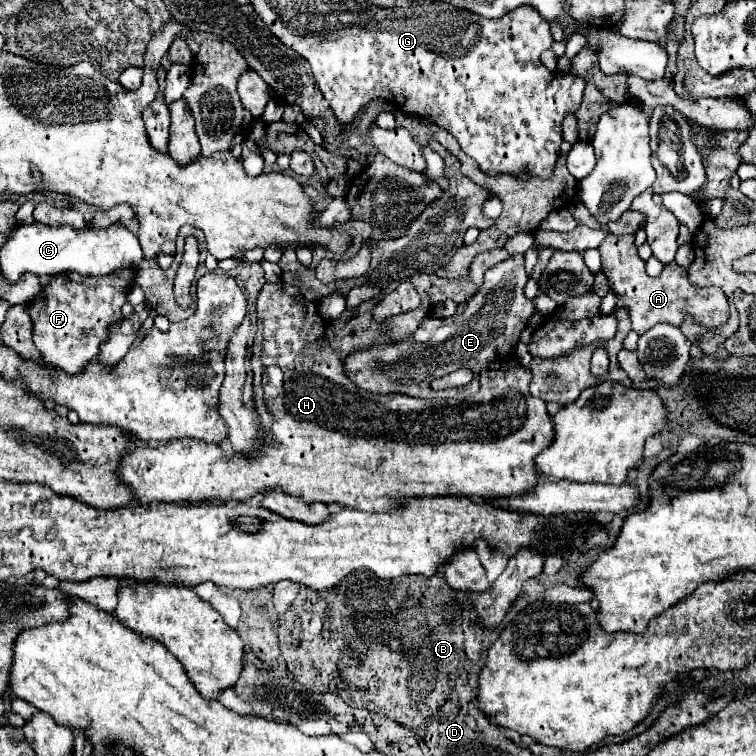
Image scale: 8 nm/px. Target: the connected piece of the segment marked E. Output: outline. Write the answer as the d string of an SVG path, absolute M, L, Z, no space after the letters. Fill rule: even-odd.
M524 254L510 256L508 260L496 264L494 268L490 268L486 272L484 284L480 286L480 290L470 300L466 300L464 304L458 304L460 308L458 308L458 312L454 316L434 318L434 316L427 315L422 320L416 336L412 336L410 340L400 342L400 344L386 344L384 348L382 346L374 346L370 350L358 350L358 352L350 354L344 360L346 376L352 378L356 386L360 386L362 390L368 390L372 394L398 392L398 394L408 394L408 396L414 396L414 398L468 398L468 396L474 396L478 392L478 372L488 362L492 362L492 360L496 360L500 356L506 356L510 352L512 344L518 342L522 328L526 328L526 322L530 320L530 316L534 312L532 300L528 300L522 294L522 288L524 288L526 280L528 280L528 274L526 274L526 268L524 268ZM462 366L470 368L474 372L474 380L468 386L440 390L440 392L430 390L432 378L444 376L444 374L448 374L452 370L458 370Z

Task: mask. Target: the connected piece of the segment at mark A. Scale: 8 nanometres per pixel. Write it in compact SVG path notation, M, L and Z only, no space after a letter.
M608 234L598 246L598 250L602 254L602 272L610 282L610 290L618 296L616 308L628 308L632 330L638 332L640 336L660 322L682 326L686 316L692 316L698 324L706 328L720 328L722 324L726 324L730 310L728 310L728 298L722 292L722 288L692 286L688 282L688 270L678 266L676 262L668 264L658 278L650 278L644 270L644 260L638 256L632 234L630 236Z

